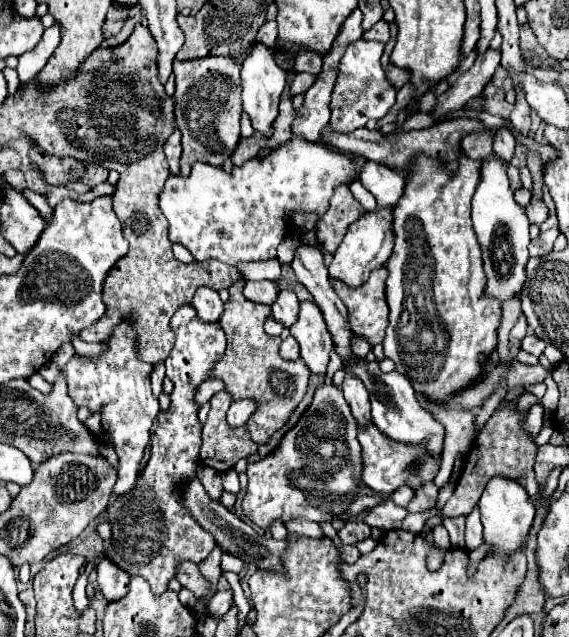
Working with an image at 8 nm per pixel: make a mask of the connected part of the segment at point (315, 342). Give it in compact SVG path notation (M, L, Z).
M302 302L298 322L290 328L290 334L300 344L300 356L312 374L326 374L332 338L324 324L324 316L314 302Z

